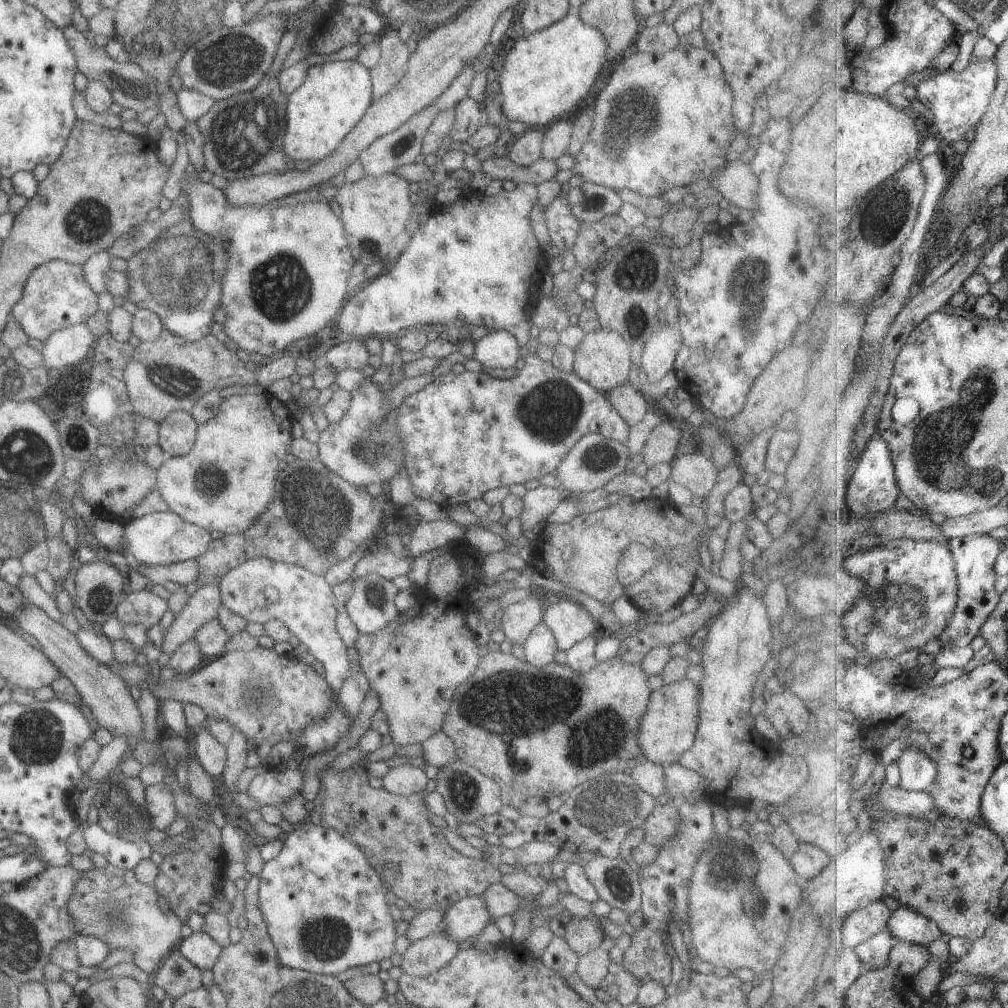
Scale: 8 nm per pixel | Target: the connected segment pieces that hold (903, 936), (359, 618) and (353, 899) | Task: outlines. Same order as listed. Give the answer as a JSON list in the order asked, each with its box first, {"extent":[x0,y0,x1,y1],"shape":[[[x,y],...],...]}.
[{"extent":[888,905,944,946],"shape":[[[900,905],[888,922],[889,932],[897,941],[931,946],[944,932],[940,926],[911,907]]]},{"extent":[343,574,399,634],"shape":[[[364,574],[352,581],[350,589],[343,607],[359,634],[374,634],[396,620],[399,612],[393,599],[398,590],[391,580]]]},{"extent":[256,820,396,976],"shape":[[[307,820],[295,826],[291,832],[282,835],[281,841],[282,847],[277,856],[264,862],[259,874],[257,875],[260,881],[256,894],[258,898],[258,907],[261,911],[267,934],[276,950],[277,962],[280,965],[299,969],[308,973],[335,976],[341,971],[348,972],[356,966],[378,963],[382,958],[389,959],[389,957],[394,954],[394,942],[396,939],[394,928],[396,923],[389,915],[388,904],[385,900],[385,893],[387,890],[385,886],[383,886],[380,876],[373,868],[371,868],[371,866],[369,866],[362,850],[355,843],[351,842],[351,840],[339,834],[335,829],[317,826],[311,824]]]}]

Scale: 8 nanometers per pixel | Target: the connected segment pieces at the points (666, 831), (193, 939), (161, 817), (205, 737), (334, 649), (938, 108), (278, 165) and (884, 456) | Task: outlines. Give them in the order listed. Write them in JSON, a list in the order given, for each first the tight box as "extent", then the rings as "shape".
[{"extent":[641,803,677,848],"shape":[[[657,803],[641,824],[643,841],[661,848],[676,833],[677,825],[676,808],[669,803]]]},{"extent":[175,931,222,970],"shape":[[[193,931],[187,938],[181,938],[175,948],[185,960],[199,970],[210,969],[222,949],[203,931]]]},{"extent":[144,783,175,831],"shape":[[[163,783],[144,787],[144,801],[150,816],[150,826],[162,831],[175,818],[170,788]]]},{"extent":[193,725,224,776],"shape":[[[206,725],[199,726],[196,731],[193,736],[194,758],[209,776],[217,776],[224,767],[224,746],[211,736]]]},{"extent":[218,557,350,692],"shape":[[[263,557],[246,560],[218,578],[220,604],[247,622],[264,625],[269,619],[280,620],[305,647],[305,651],[324,670],[324,679],[336,692],[349,676],[350,662],[346,646],[341,642],[335,628],[337,605],[331,587],[323,575],[314,575],[301,567],[272,561]]]},{"extent":[916,59,998,142],"shape":[[[982,59],[970,62],[966,69],[956,72],[948,69],[936,77],[921,81],[916,87],[917,99],[934,115],[938,132],[951,142],[965,140],[969,132],[981,122],[988,111],[993,93],[998,83],[998,64],[996,59]]]},{"extent":[195,74,294,181],"shape":[[[272,74],[263,76],[251,90],[214,101],[213,106],[195,122],[204,138],[202,146],[203,169],[222,176],[228,181],[293,169],[294,160],[287,158],[282,149],[282,137],[285,134],[286,126],[285,103],[286,96],[279,90],[276,76]]]},{"extent":[846,432,902,522],"shape":[[[879,432],[869,441],[867,448],[860,454],[859,462],[849,478],[848,492],[846,494],[846,505],[854,522],[860,518],[871,518],[876,513],[882,513],[887,509],[892,509],[897,502],[897,498],[902,492],[897,482],[896,466],[892,457],[892,451],[889,448],[888,442],[880,435]]]}]

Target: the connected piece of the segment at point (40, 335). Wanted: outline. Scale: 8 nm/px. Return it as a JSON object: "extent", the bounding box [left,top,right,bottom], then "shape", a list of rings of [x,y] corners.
{"extent":[11,259,98,342],"shape":[[[51,259],[29,273],[19,300],[11,307],[11,318],[28,338],[43,342],[54,330],[84,323],[98,309],[96,300],[96,294],[83,278],[81,265]]]}

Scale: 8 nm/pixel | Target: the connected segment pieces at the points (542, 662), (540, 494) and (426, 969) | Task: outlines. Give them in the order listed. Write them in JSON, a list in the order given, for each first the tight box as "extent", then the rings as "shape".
[{"extent":[521,622,558,668],"shape":[[[541,622],[531,629],[521,647],[525,662],[537,668],[543,668],[546,664],[553,663],[553,654],[558,650],[550,630],[547,630]]]},{"extent":[518,485,562,530],"shape":[[[539,485],[533,490],[526,490],[522,497],[522,511],[518,518],[520,530],[531,530],[533,526],[545,524],[546,518],[562,501],[559,490]]]},{"extent":[401,930,459,977],"shape":[[[437,930],[419,940],[410,942],[401,954],[402,973],[422,977],[445,966],[459,949],[443,931]]]}]

